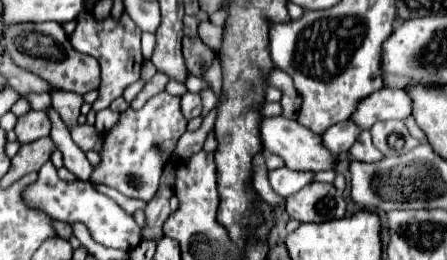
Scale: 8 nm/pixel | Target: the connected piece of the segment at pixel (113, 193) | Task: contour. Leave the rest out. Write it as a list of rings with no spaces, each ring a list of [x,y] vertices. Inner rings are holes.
[[[96,186],[96,190],[98,192],[106,192],[106,196],[110,196],[110,198],[114,198],[126,212],[130,212],[130,214],[134,214],[136,210],[144,210],[146,208],[146,202],[142,202],[142,200],[138,200],[138,198],[126,198],[124,194],[120,194],[118,190],[114,190],[114,188],[108,188],[108,186]]]

